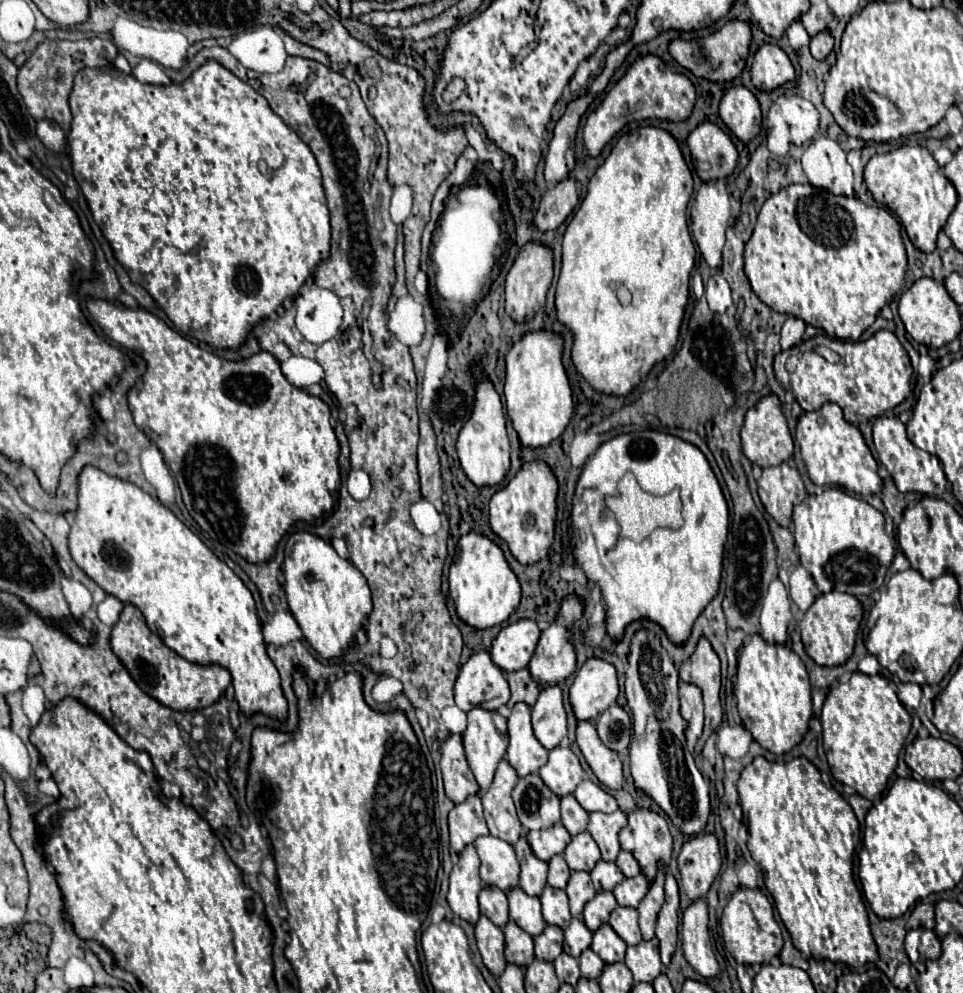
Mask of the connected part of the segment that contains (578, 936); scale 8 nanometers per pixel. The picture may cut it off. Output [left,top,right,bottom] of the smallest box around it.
[564,918,592,958]

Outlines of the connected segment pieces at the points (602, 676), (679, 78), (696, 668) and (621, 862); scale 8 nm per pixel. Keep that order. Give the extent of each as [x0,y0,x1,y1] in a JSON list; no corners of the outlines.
[[570,656,620,722],[584,54,694,156],[678,636,722,752],[616,852,640,878]]

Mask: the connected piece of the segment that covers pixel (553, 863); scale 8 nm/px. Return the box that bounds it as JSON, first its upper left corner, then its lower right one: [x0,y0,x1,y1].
[548,854,570,888]

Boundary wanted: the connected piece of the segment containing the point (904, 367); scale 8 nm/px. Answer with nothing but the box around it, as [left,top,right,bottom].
[774,330,912,424]

